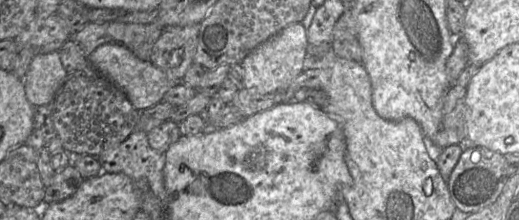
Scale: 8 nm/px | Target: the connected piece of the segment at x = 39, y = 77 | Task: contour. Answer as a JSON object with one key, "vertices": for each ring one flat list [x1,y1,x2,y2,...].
{"vertices":[[58,51,36,54,22,78,27,100,34,107,52,103,67,74]]}

